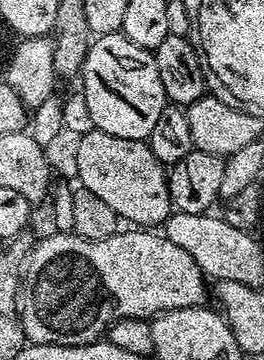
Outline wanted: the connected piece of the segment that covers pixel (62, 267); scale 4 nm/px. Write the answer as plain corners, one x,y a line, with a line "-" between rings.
55,231
31,247
20,285
22,329
30,344
96,344
118,320
150,320
168,310
207,303
208,280
192,254
157,231
130,231
99,240

